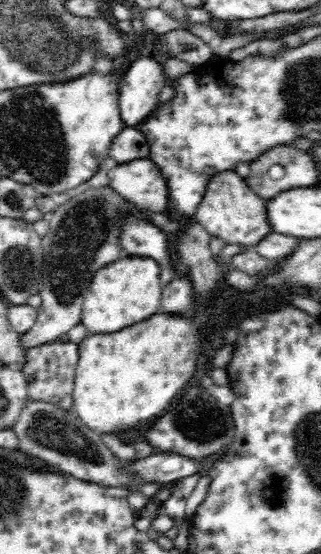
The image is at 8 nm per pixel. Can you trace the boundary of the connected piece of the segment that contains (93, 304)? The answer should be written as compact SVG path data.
M122 257L100 268L86 288L83 298L80 318L87 332L92 335L115 333L156 314L160 310L163 289L160 274L161 267L150 257Z

